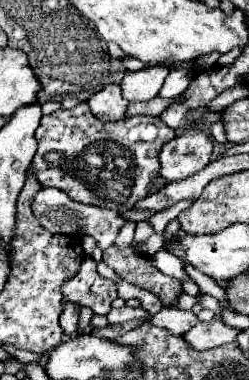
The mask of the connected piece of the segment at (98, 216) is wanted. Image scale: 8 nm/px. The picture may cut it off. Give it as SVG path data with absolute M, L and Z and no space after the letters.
M41 189L41 193L37 193L37 197L33 199L31 209L33 209L33 215L37 217L37 221L47 231L63 233L63 235L75 235L77 229L83 229L83 233L91 235L97 241L97 247L101 247L101 249L107 249L115 243L115 237L125 223L125 219L121 219L119 213L113 213L113 211L101 209L101 207L93 207L93 205L85 205L85 203L77 203L77 201L69 199L59 189Z

